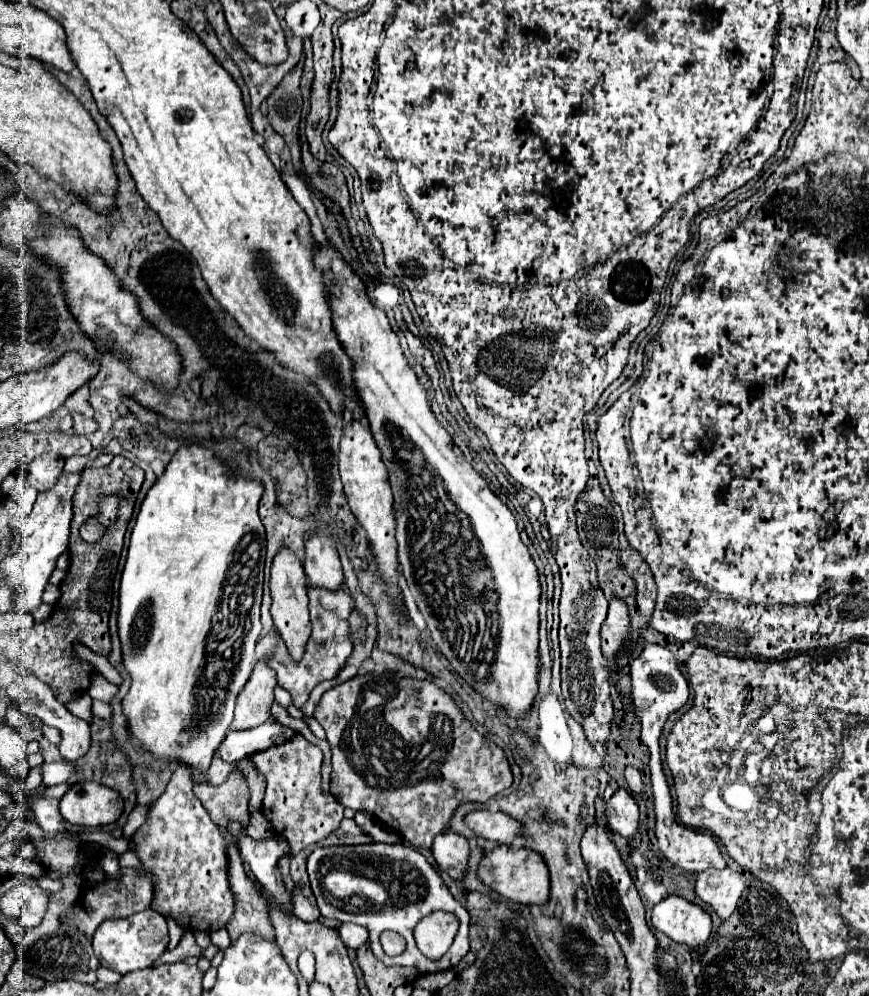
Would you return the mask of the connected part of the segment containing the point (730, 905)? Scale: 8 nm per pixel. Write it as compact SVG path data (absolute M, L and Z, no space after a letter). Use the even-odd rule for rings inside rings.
M728 866L724 870L704 870L696 880L698 898L710 904L722 920L736 910L744 888L746 884L742 874Z

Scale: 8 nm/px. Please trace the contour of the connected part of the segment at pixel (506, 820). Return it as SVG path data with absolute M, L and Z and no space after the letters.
M472 812L466 818L468 826L482 838L510 846L522 834L522 824L504 812Z

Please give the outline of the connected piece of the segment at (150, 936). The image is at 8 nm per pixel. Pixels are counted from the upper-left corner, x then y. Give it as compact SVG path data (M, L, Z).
M148 908L130 918L106 920L96 928L96 932L92 936L92 946L94 946L94 954L100 960L100 964L108 966L110 970L116 970L120 974L148 968L168 946L166 918L162 918L162 914L154 912L152 908Z

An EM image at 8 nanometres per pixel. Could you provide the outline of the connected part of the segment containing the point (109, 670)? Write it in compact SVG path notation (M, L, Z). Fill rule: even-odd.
M76 644L76 650L78 650L80 658L92 662L92 664L98 668L98 672L100 672L110 684L114 684L114 686L120 686L120 684L122 684L122 676L120 676L120 672L118 672L118 670L116 670L104 656L92 654L90 650L86 650L86 646L80 646L80 644Z

